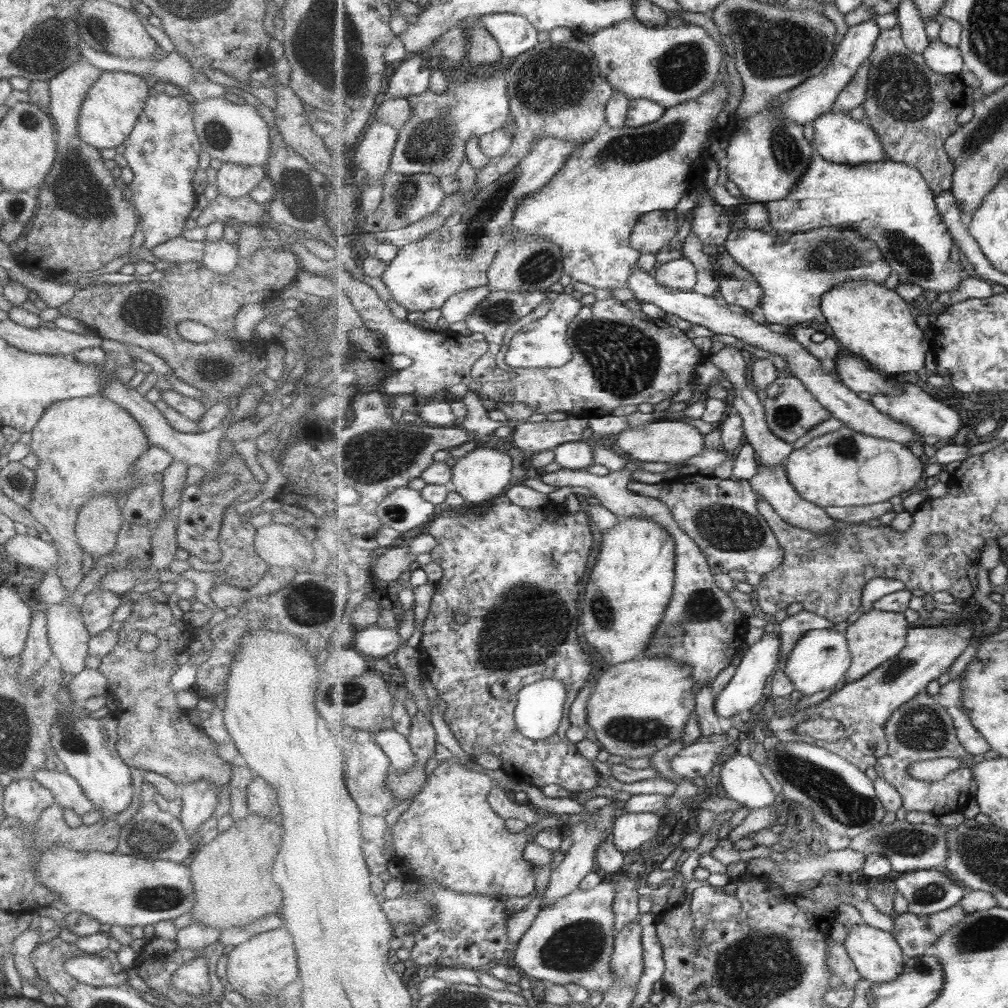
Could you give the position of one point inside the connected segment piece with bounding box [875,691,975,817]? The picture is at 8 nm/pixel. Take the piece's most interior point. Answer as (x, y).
(922, 729)

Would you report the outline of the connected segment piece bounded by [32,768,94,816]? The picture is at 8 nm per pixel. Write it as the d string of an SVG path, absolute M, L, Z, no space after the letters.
M39 768L32 778L49 790L54 803L61 808L67 808L79 816L94 810L92 802L83 794L75 779L67 773Z

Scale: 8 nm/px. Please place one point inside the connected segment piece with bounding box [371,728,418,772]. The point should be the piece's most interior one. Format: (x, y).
(403, 757)

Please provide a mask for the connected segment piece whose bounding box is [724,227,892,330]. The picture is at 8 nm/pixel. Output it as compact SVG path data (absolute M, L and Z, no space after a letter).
M821 227L792 233L784 243L772 232L749 229L729 233L724 248L743 268L754 274L764 290L760 304L765 323L783 325L791 330L800 324L826 324L822 298L836 286L849 281L875 281L883 284L891 274L882 250L870 239L854 230Z

